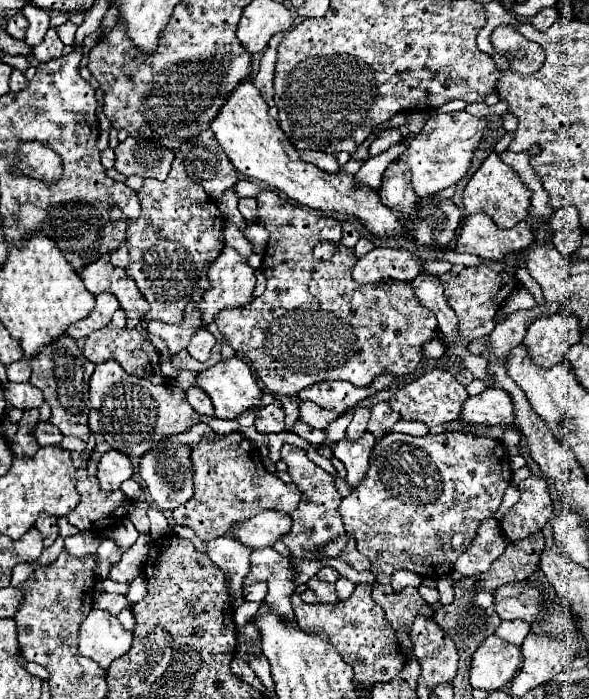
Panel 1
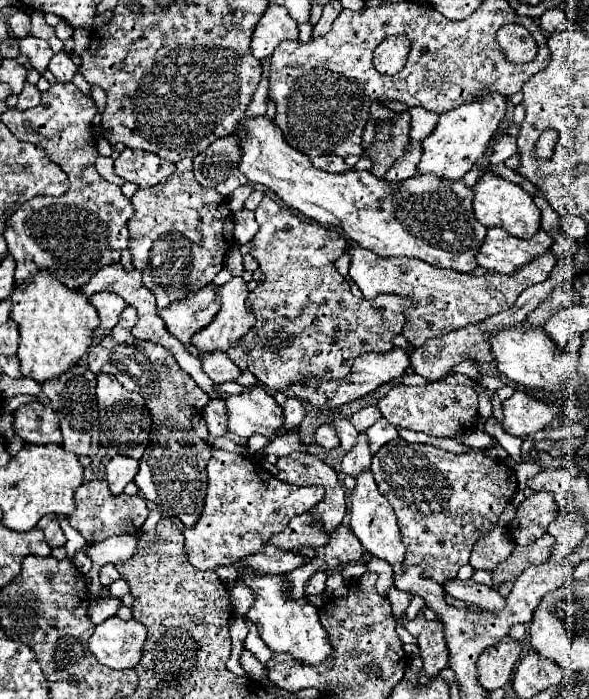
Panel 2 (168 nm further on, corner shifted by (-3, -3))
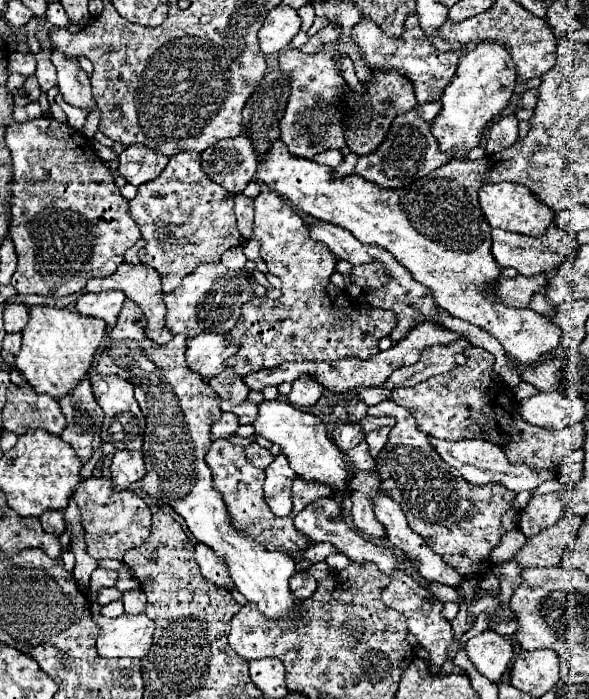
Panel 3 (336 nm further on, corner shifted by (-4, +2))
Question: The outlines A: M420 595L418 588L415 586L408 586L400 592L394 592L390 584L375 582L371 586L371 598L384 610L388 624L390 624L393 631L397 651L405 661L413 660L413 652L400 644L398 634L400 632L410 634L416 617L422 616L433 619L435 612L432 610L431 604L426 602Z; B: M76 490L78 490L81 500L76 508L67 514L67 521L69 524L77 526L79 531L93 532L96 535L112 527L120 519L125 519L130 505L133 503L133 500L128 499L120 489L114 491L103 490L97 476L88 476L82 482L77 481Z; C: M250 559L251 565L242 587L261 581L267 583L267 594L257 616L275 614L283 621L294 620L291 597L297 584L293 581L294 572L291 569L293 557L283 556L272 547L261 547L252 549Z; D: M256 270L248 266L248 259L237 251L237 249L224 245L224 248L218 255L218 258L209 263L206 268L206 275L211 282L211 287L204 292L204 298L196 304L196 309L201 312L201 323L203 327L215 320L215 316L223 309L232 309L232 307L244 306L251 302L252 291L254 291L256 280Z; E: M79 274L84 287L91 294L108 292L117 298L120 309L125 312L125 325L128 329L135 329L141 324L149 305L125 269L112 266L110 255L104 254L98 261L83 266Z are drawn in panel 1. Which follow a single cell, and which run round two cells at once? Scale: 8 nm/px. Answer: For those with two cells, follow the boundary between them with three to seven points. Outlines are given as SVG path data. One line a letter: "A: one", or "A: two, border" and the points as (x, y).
A: one
B: one
C: one
D: one
E: one

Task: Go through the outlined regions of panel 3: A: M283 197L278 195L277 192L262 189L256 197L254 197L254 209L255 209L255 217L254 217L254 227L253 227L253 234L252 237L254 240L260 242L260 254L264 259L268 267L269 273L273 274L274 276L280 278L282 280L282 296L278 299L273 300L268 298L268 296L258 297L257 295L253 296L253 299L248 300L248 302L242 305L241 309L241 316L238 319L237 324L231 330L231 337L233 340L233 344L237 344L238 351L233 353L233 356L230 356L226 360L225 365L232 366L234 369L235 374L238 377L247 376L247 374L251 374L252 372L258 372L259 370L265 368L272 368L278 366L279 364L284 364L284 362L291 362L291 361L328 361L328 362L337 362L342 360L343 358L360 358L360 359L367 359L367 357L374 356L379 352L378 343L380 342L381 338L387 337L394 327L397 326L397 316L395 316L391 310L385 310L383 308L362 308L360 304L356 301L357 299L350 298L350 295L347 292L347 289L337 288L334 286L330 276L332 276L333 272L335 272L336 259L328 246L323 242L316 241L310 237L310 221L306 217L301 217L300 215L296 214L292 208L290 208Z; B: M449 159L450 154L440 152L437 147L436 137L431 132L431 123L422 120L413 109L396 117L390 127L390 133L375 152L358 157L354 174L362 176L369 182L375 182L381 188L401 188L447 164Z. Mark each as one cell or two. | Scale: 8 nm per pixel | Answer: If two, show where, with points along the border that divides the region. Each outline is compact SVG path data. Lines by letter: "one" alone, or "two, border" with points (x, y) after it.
A: one
B: one

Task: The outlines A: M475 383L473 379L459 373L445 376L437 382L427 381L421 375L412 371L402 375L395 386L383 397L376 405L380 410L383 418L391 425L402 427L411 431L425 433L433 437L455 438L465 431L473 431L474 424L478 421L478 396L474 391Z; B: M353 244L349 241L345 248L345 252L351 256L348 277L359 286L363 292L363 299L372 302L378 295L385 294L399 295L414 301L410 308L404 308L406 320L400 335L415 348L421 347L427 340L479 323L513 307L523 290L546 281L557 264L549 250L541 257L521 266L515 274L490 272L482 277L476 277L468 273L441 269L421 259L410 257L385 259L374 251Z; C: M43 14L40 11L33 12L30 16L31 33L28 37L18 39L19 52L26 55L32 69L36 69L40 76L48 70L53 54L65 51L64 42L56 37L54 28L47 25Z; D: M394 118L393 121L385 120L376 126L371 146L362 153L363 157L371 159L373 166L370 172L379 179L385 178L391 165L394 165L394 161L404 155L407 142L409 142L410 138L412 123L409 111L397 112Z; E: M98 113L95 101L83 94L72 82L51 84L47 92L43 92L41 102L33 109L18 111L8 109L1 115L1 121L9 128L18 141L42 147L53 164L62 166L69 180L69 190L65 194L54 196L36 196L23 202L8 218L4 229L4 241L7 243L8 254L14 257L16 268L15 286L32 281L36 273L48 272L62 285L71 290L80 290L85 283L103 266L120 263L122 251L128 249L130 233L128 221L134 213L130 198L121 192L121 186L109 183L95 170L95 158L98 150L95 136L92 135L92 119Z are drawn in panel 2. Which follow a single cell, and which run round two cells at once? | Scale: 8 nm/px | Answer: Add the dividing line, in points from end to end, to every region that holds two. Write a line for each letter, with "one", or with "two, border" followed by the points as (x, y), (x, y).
A: two, border (429, 382), (410, 386), (397, 383)
B: one
C: two, border (29, 34), (43, 39), (53, 53)
D: one
E: one

